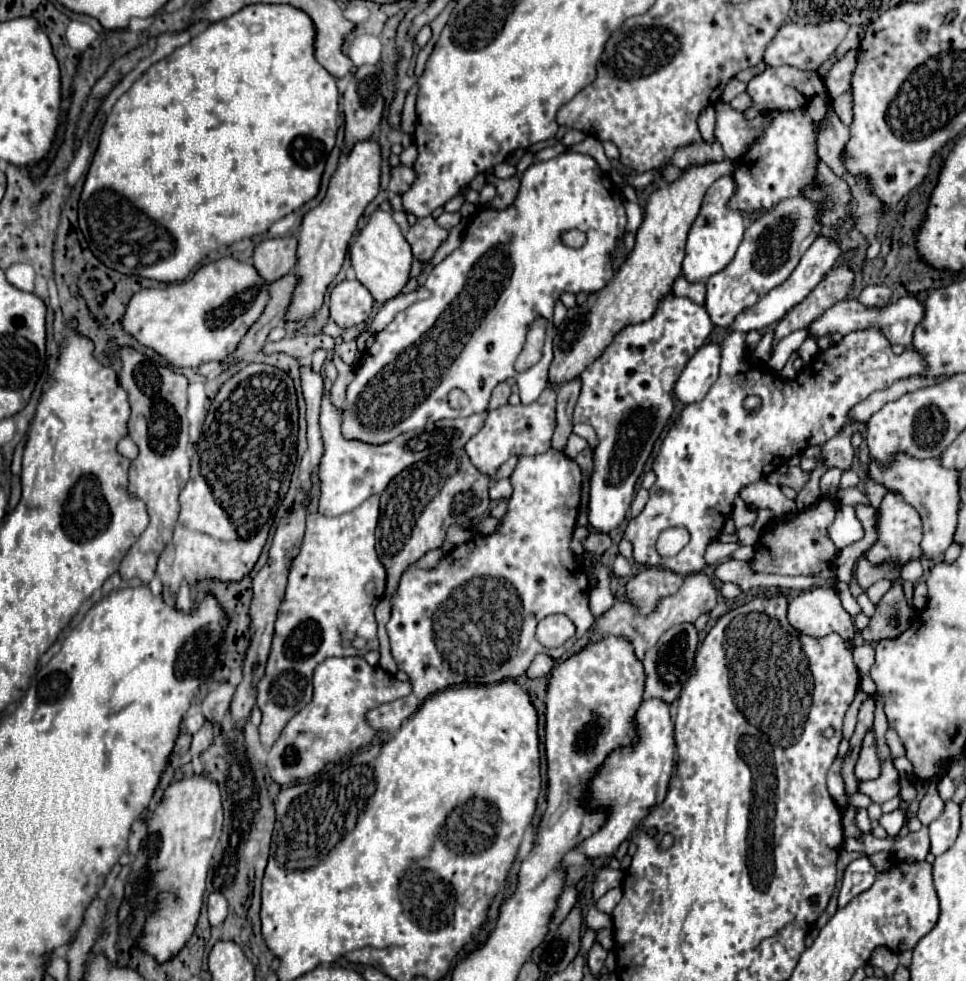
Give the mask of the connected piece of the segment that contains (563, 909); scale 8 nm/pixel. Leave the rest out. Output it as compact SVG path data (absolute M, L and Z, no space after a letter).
M568 885L568 887L564 889L564 893L560 895L558 909L554 911L554 917L552 917L552 923L554 923L554 925L560 925L560 923L564 921L564 917L568 915L568 911L574 907L574 903L576 903L576 899L572 899L572 895L574 895L574 893L576 893L574 885Z

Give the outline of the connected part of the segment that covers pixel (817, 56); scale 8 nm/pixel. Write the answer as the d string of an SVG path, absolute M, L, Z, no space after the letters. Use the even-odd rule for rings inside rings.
M826 21L822 25L800 25L800 23L786 23L778 29L776 37L766 47L764 63L768 67L780 67L790 65L802 71L814 71L818 69L838 47L838 43L846 37L848 25L842 25L842 21Z

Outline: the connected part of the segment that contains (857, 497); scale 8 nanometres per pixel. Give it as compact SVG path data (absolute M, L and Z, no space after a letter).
M857 487L848 488L845 490L838 490L837 497L841 505L851 505L854 506L858 503L869 504L869 501L865 493L859 490Z

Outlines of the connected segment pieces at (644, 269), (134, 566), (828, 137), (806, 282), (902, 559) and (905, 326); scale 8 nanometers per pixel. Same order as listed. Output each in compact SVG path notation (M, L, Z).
M732 159L692 165L684 169L678 179L650 193L642 225L636 231L634 249L628 255L628 259L618 267L618 271L604 289L590 293L584 305L568 309L566 319L558 327L554 343L554 361L550 365L548 375L550 383L560 385L578 377L590 363L594 363L594 359L600 357L602 349L610 345L614 333L618 333L622 325L646 321L652 317L658 299L672 291L672 283L682 271L686 237L694 219L698 217L706 189L718 177L724 175L734 175Z
M118 347L116 349L116 357L120 361L120 371L118 371L118 383L120 387L128 393L128 403L130 403L130 419L128 419L128 437L138 445L138 457L130 463L128 469L128 493L138 497L148 511L150 523L144 529L144 533L138 537L136 541L136 549L140 553L140 557L132 557L130 551L124 555L122 563L120 563L120 575L122 579L132 579L138 577L142 579L142 583L150 583L154 569L156 569L156 561L160 551L166 547L166 543L172 539L172 529L174 523L178 519L178 495L182 491L182 487L188 481L188 471L190 471L190 457L188 457L188 419L186 419L186 405L188 405L188 397L186 397L186 389L188 389L188 379L182 373L172 371L172 367L162 367L158 363L152 363L150 359L144 359L142 353L138 353L134 347Z
M828 105L826 117L822 121L822 129L820 129L817 137L817 155L836 175L844 175L840 153L842 153L848 137L850 137L848 127L842 125L834 107Z
M820 235L812 243L812 247L802 255L798 267L792 271L792 275L786 279L786 283L774 287L766 297L762 297L762 301L758 301L758 305L754 305L752 309L748 309L746 313L740 313L730 329L732 331L744 331L744 333L748 333L748 331L762 331L762 329L770 327L772 323L778 323L794 305L798 305L818 285L818 281L832 269L832 265L836 263L836 259L838 259L840 253L842 253L840 243L834 237Z
M886 489L886 495L878 507L878 517L876 517L876 541L874 545L862 555L864 559L868 559L874 565L884 565L884 563L894 563L898 567L904 567L906 563L920 559L922 557L922 549L920 549L920 541L922 541L922 519L918 515L918 511L908 505L904 501L904 497L894 491L894 489Z
M900 297L900 299L890 301L884 307L864 307L856 299L846 299L846 301L838 303L838 305L830 307L818 321L814 321L814 325L810 325L810 331L812 331L814 337L822 337L822 335L832 333L832 331L848 335L852 331L862 331L862 329L876 327L878 331L882 331L882 335L890 343L898 343L898 345L908 347L912 343L914 329L920 325L922 319L924 319L924 305L914 297Z

